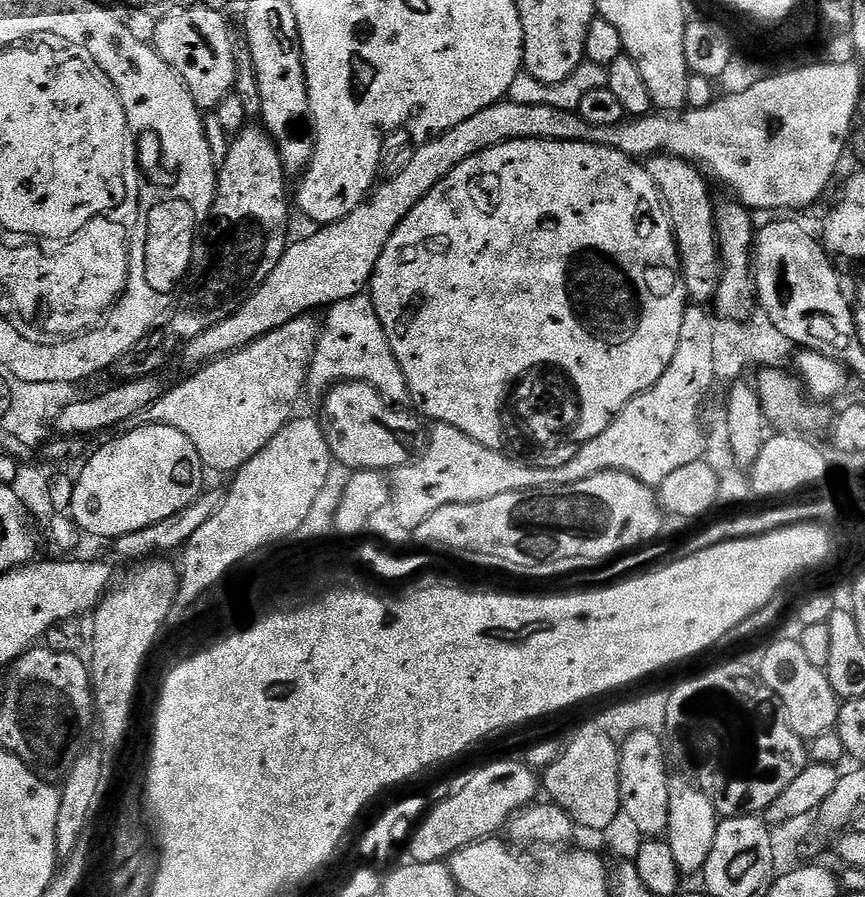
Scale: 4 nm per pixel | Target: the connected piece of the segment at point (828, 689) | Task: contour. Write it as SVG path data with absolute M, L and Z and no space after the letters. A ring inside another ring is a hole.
M781 638L775 640L765 650L764 657L760 660L760 668L758 664L758 675L766 686L770 686L770 690L774 690L774 694L778 694L786 710L786 718L790 726L794 726L794 734L811 742L835 729L842 701L834 694L834 686L830 686L827 671L808 661L800 642Z

